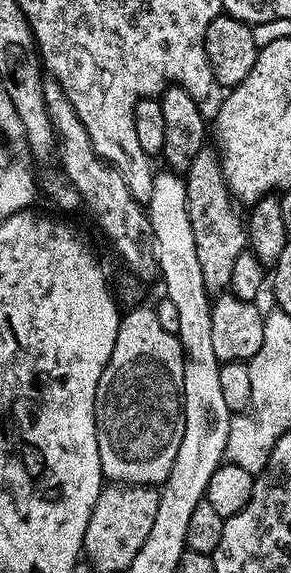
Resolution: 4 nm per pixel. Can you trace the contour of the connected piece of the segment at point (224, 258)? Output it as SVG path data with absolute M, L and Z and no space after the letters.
M205 144L197 156L193 156L193 164L185 171L185 181L189 224L193 224L193 241L197 244L197 261L201 263L201 276L205 278L208 295L215 296L230 287L237 256L248 249L245 218L243 214L239 215L240 207L227 186L219 150Z

